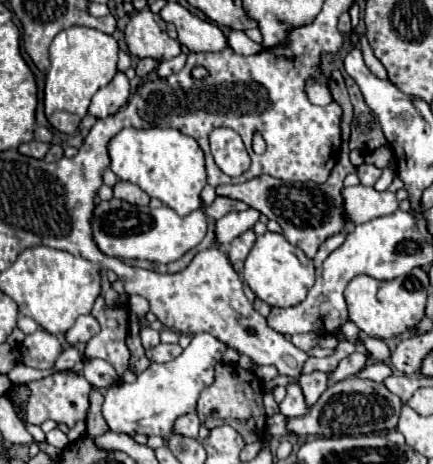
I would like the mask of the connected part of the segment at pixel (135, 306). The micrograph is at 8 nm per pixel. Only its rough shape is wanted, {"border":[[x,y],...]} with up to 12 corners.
{"border":[[133,295],[129,299],[133,313],[145,317],[149,301],[145,297]]}

